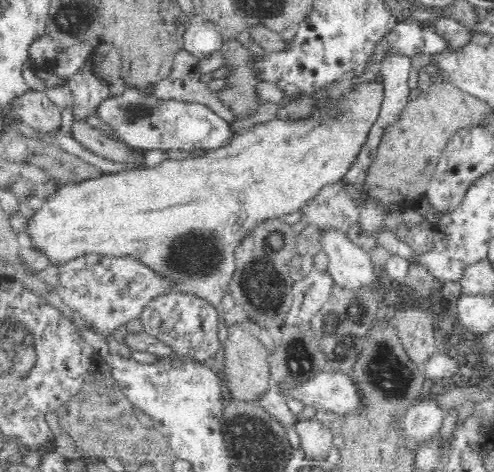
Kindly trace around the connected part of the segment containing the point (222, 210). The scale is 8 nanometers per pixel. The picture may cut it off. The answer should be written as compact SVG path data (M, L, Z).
M378 76L376 81L353 84L340 103L346 111L342 120L275 118L252 126L248 132L237 134L226 146L200 157L189 156L181 161L166 158L152 168L102 174L95 179L62 185L56 195L46 200L28 219L26 232L34 248L56 266L84 253L138 257L148 267L174 279L177 292L194 293L212 303L220 314L218 338L220 346L224 346L228 329L222 299L235 267L236 245L258 223L292 214L314 198L321 186L342 180L379 115L383 99L380 80Z

